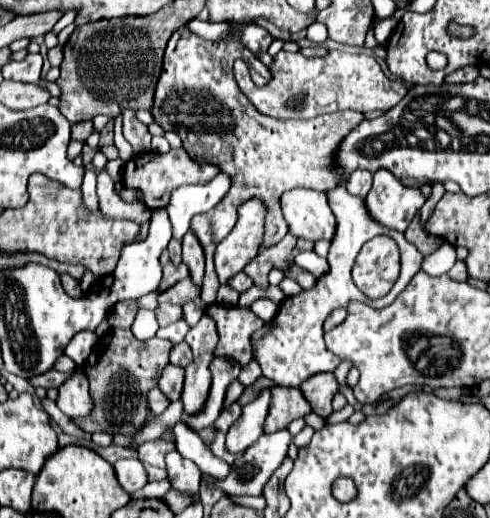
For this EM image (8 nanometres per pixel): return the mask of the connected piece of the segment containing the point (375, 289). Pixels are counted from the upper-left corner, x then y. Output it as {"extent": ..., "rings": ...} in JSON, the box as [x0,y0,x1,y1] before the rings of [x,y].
{"extent":[354,236,400,298],"rings":[[[376,236],[362,246],[354,262],[354,284],[370,298],[382,298],[390,292],[400,272],[400,252],[392,238]]]}

